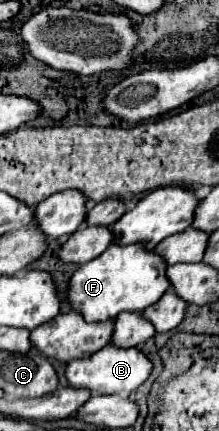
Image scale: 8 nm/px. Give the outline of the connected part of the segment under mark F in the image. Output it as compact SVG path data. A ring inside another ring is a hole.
M111 245L103 255L81 265L71 275L65 289L65 301L71 305L71 311L83 315L87 323L109 321L123 311L143 311L157 303L169 289L169 283L165 283L165 267L167 263L161 263L153 251L145 251L137 245Z

